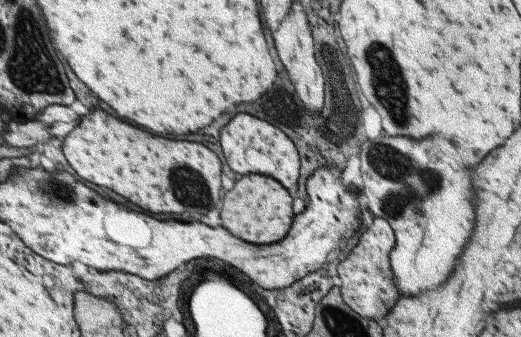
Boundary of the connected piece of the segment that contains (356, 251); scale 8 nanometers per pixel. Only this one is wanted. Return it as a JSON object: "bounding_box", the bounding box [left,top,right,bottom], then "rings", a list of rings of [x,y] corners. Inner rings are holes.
{"bounding_box":[337,217,399,321],"rings":[[[373,217],[369,225],[358,236],[355,246],[349,249],[345,258],[337,264],[337,279],[344,302],[363,318],[381,321],[385,313],[398,300],[399,289],[393,283],[392,269],[389,268],[389,251],[394,248],[394,230],[384,218]]]}

